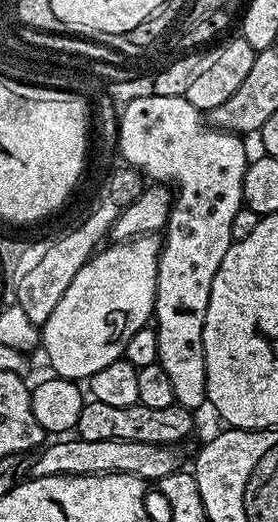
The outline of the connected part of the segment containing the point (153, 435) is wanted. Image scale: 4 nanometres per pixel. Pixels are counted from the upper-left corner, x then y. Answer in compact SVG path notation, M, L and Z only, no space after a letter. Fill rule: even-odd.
M90 399L83 404L78 420L77 436L84 440L132 440L136 443L150 443L165 446L177 446L177 441L182 441L194 429L195 414L191 410L183 409L181 405L175 403L164 407L144 407L137 404L132 407L112 407L108 403Z

